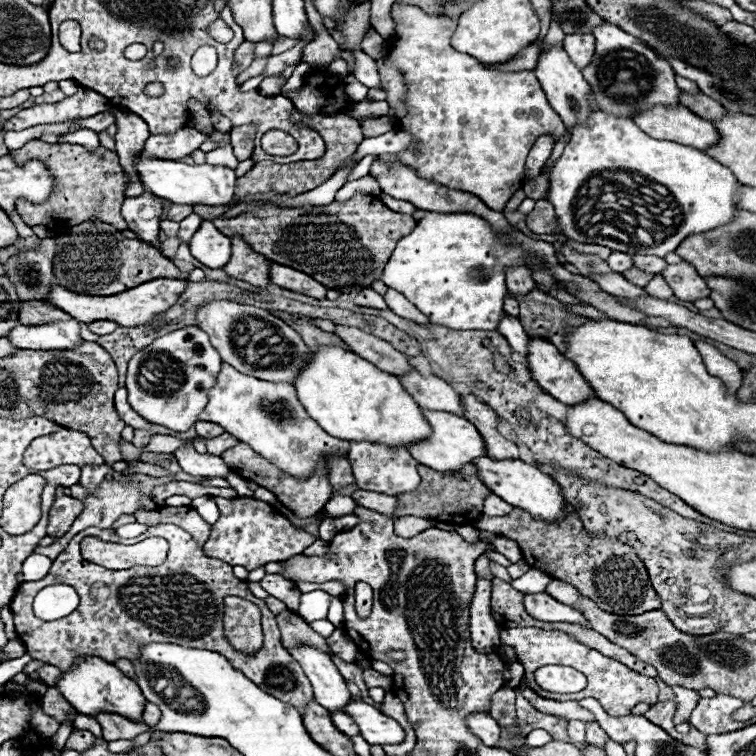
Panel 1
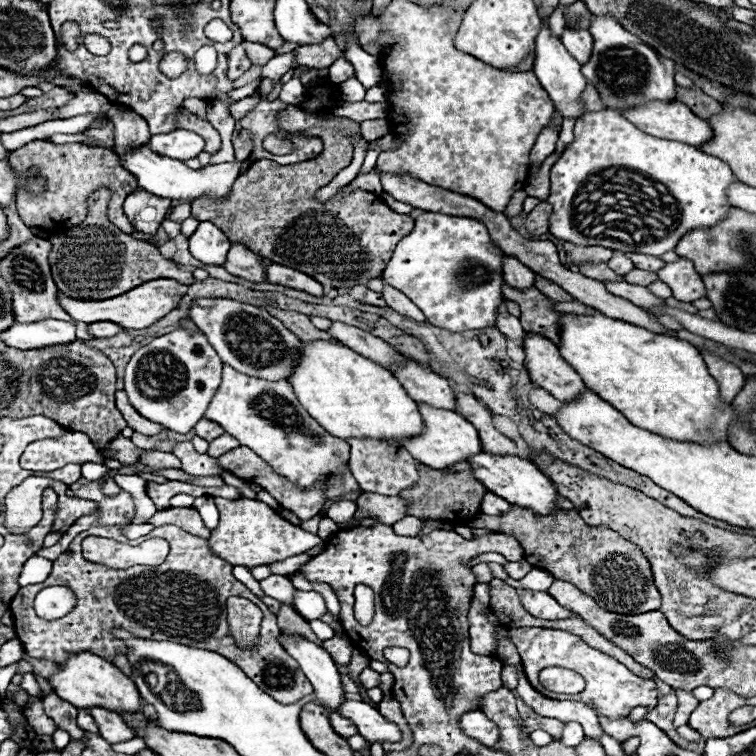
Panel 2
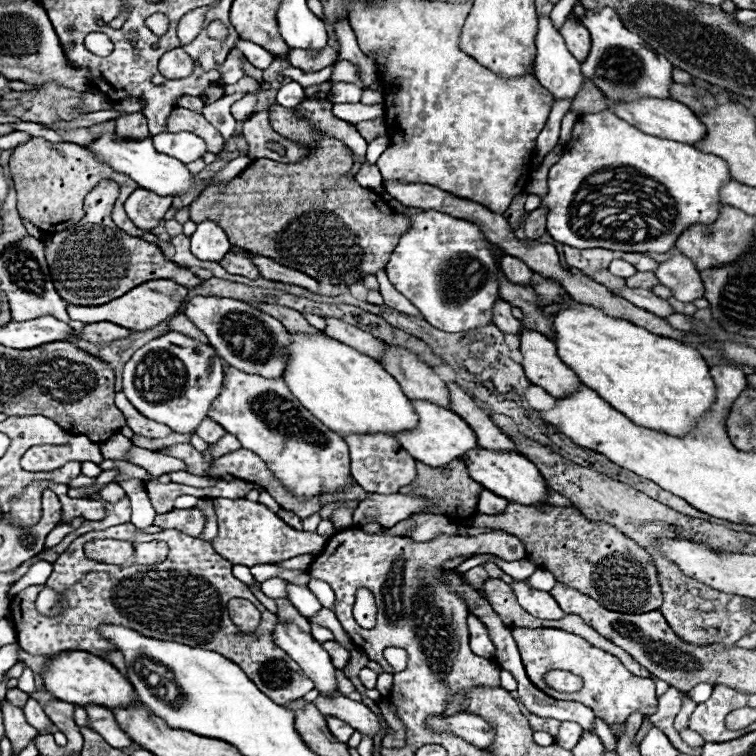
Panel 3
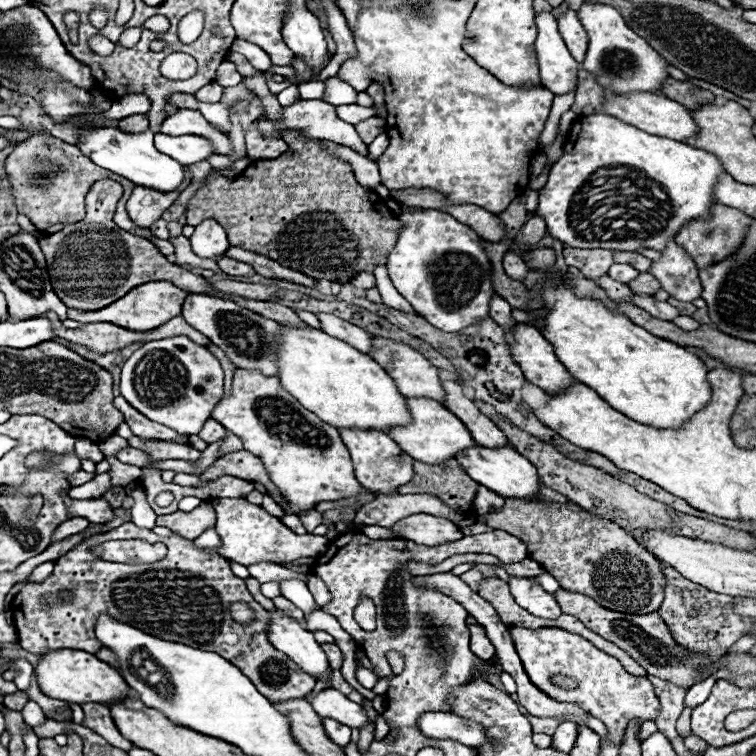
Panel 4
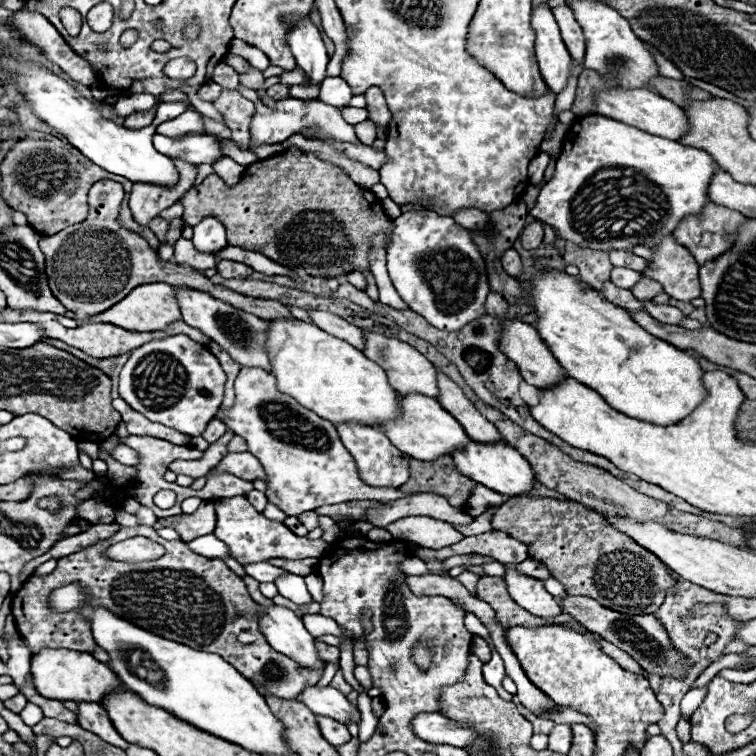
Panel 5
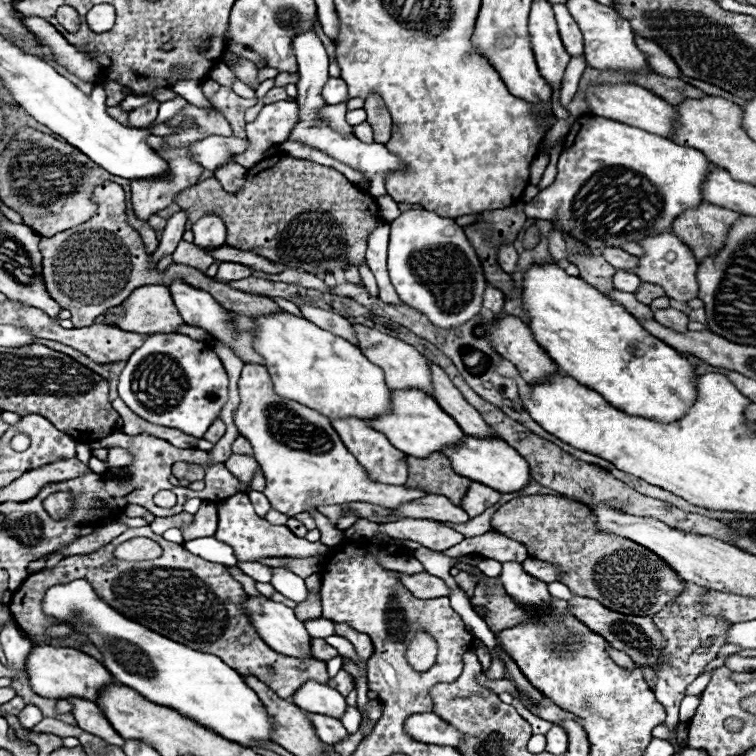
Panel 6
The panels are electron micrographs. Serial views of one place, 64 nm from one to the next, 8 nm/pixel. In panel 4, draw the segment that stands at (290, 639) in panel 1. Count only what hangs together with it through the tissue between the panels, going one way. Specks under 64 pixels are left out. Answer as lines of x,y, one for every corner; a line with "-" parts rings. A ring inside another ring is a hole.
276,596
272,602
276,604
278,610
284,610
288,616
292,616
292,618
298,620
302,626
306,626
306,622
304,622
304,612
300,612
300,608
296,608
290,600
286,600
284,596

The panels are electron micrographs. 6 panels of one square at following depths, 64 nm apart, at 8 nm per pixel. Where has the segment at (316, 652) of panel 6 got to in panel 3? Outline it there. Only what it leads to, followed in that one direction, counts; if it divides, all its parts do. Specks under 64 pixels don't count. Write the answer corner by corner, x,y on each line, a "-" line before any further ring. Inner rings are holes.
324,642
322,644
324,646
324,650
330,654
330,660
332,660
332,664
334,664
334,668
338,668
338,670
342,670
346,664
348,664
348,660
350,660
350,652
348,650
344,650
338,642

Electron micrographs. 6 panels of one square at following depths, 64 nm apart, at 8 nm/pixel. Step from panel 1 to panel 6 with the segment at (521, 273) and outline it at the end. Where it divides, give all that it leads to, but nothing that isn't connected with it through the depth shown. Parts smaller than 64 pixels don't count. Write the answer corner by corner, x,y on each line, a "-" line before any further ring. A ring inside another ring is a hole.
502,244
500,252
498,252
498,264
500,264
500,268
504,272
512,274
516,262
518,262
518,252
514,250
514,246
512,244

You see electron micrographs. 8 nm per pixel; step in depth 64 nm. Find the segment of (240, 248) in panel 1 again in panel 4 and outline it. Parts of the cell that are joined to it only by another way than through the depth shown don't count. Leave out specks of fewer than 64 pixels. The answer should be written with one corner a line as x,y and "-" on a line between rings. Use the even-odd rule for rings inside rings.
222,256
218,260
218,266
228,276
254,276
256,274
252,266
244,264
244,262
238,262
238,260
232,260
232,258
226,258
226,256

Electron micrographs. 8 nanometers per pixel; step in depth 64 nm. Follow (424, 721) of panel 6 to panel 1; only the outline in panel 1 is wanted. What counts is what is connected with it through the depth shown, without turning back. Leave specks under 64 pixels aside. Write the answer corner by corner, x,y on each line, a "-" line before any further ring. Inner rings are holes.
472,714
466,718
466,726
474,736
478,736
486,746
496,746
500,738
500,726
488,714

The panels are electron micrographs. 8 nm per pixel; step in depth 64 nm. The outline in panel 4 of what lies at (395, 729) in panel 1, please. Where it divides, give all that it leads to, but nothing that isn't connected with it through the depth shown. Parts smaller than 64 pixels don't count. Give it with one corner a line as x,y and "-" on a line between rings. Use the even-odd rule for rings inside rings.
326,688
318,692
316,696
306,696
306,700
312,704
318,716
332,718
340,724
346,724
350,728
362,728
366,726
368,718
364,714
364,708
352,700
348,700
342,692
334,688

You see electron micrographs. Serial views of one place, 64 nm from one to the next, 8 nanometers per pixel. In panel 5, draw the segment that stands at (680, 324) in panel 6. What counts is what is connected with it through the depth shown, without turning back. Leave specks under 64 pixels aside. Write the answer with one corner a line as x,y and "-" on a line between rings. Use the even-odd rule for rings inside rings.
644,302
644,308
646,308
646,312
652,316
652,318
656,318
656,320
660,320
660,322
664,322
664,324
676,324
676,326
680,326
682,324
682,320
686,318
678,308
674,308
674,306
658,306
658,304
652,304
652,302

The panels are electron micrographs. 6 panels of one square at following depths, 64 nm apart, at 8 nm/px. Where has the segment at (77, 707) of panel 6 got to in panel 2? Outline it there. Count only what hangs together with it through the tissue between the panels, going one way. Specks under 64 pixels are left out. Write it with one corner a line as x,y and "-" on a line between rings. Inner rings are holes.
92,708
90,716
94,718
94,722
100,728
100,736
106,738
110,744
120,744
120,742
128,742
130,738
134,738
134,732
128,724
122,722
122,718
116,712
108,712
104,708

